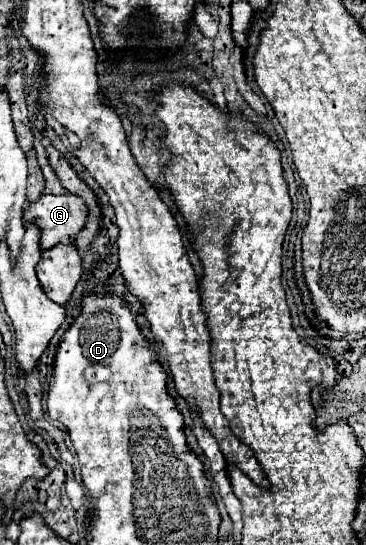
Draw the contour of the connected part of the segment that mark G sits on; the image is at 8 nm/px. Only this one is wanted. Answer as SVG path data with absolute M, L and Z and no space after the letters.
M42 195L30 203L22 221L34 223L40 229L40 247L50 249L58 243L70 241L88 217L88 207L80 197L66 195Z

